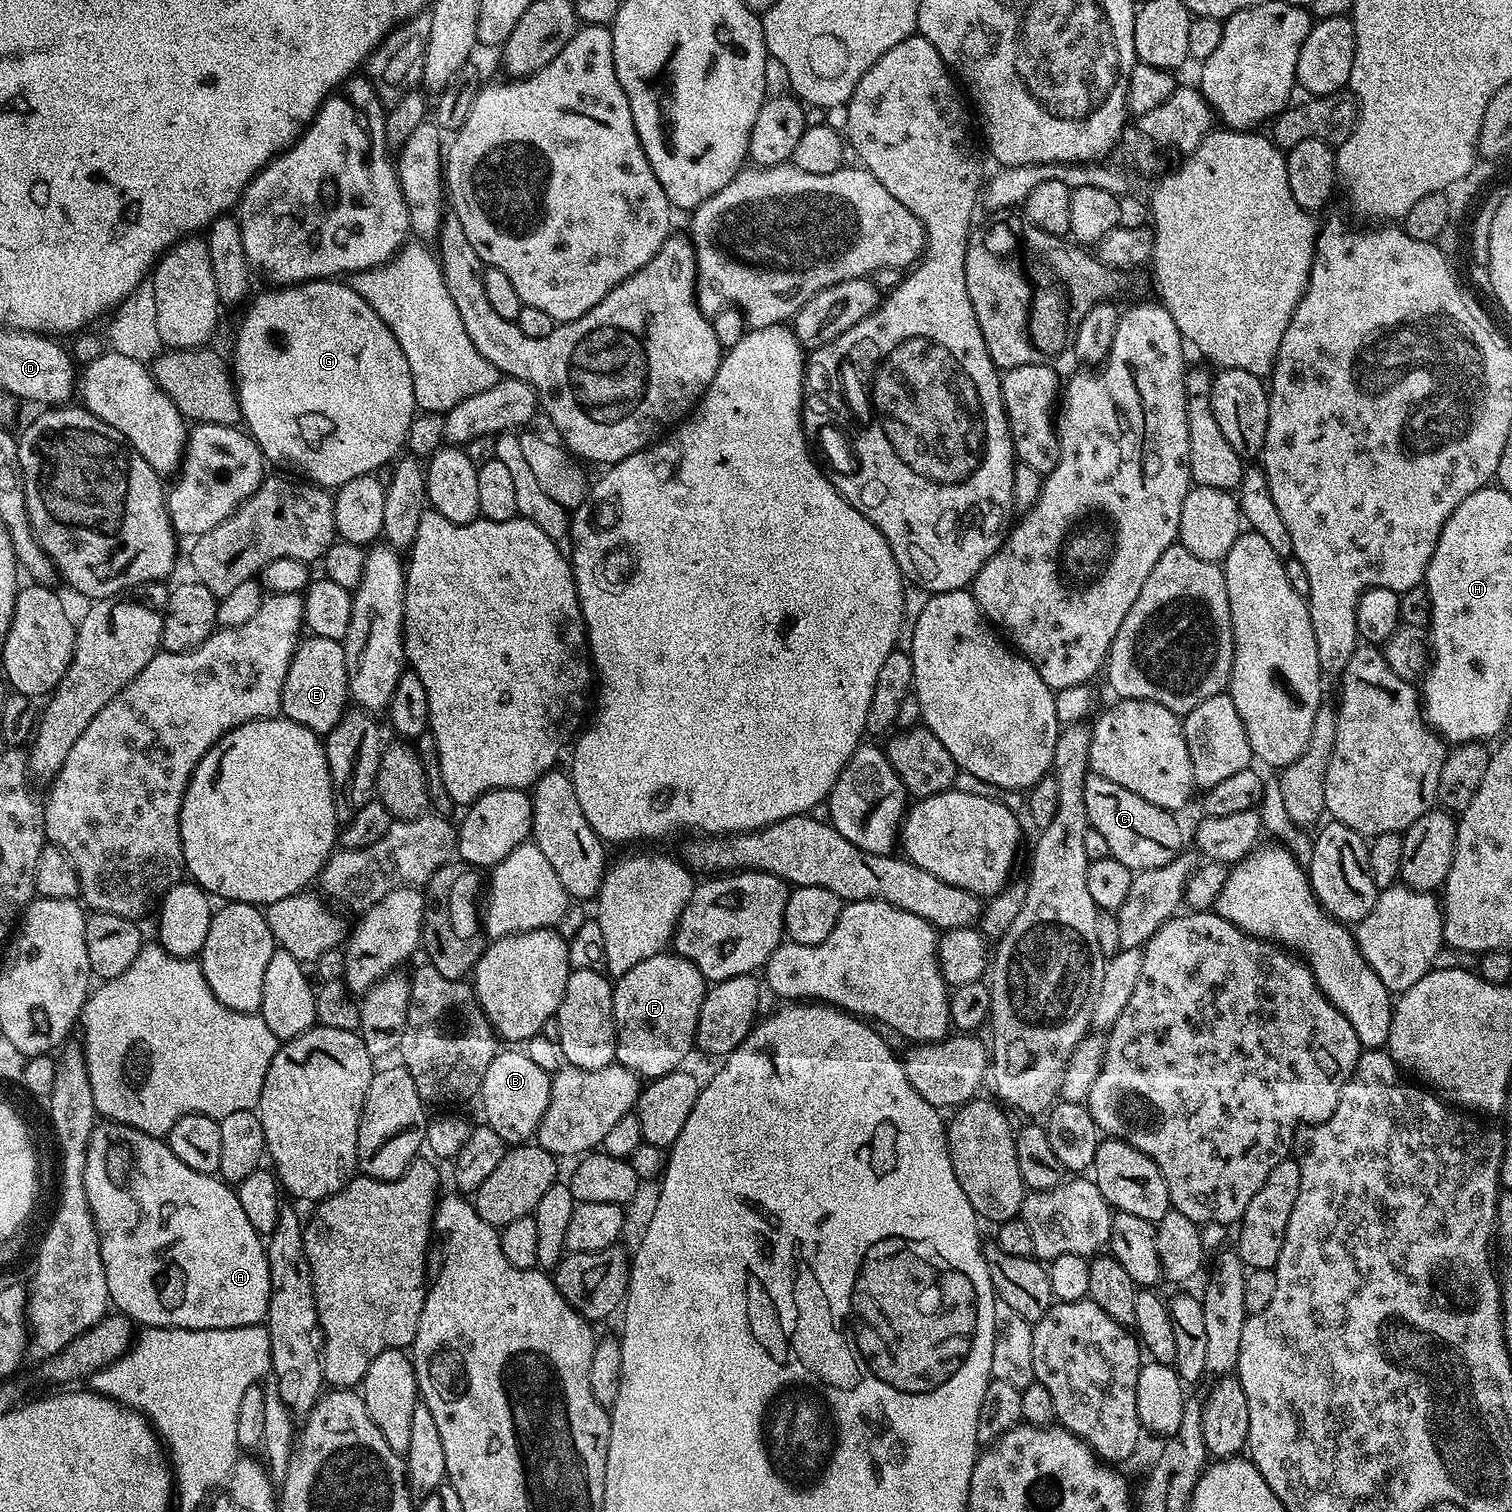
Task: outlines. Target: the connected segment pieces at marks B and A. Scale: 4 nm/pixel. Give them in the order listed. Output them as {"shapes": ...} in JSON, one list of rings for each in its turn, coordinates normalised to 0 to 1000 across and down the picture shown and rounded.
{"shapes":[[[[329,695],[327,702],[319,713],[316,728],[320,732],[322,745],[333,754],[334,757],[341,758],[351,755],[361,737],[364,729],[365,712],[352,698],[347,696]]],[[[73,742],[64,743],[61,747],[57,763],[56,774],[57,792],[60,795],[61,805],[66,817],[66,829],[67,837],[70,840],[70,851],[73,864],[85,873],[95,878],[125,878],[126,880],[147,880],[147,878],[159,878],[166,876],[175,876],[179,861],[179,837],[177,827],[173,815],[165,811],[163,802],[160,801],[160,795],[157,795],[154,784],[146,780],[145,777],[126,774],[123,769],[120,769],[112,761],[112,758],[105,751],[100,751],[85,743]]]]}

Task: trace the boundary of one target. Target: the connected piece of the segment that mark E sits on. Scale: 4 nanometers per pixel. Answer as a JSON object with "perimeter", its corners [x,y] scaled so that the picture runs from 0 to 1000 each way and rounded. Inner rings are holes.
{"perimeter":[[[204,420],[199,423],[196,428],[196,431],[192,438],[192,443],[189,443],[189,451],[187,454],[187,464],[185,470],[190,476],[202,480],[205,483],[210,485],[216,485],[224,480],[224,478],[228,474],[231,468],[231,461],[230,459],[230,446],[229,446],[229,433],[227,425],[221,422],[213,422],[212,421]]]}

